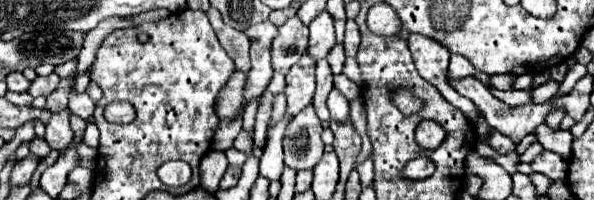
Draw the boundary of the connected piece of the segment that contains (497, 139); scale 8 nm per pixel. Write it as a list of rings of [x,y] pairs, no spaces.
[[[493,131],[493,135],[489,137],[487,143],[489,143],[493,149],[497,149],[499,153],[509,153],[509,151],[515,149],[515,143],[513,143],[509,137],[505,137],[505,135],[497,133],[497,131]]]

